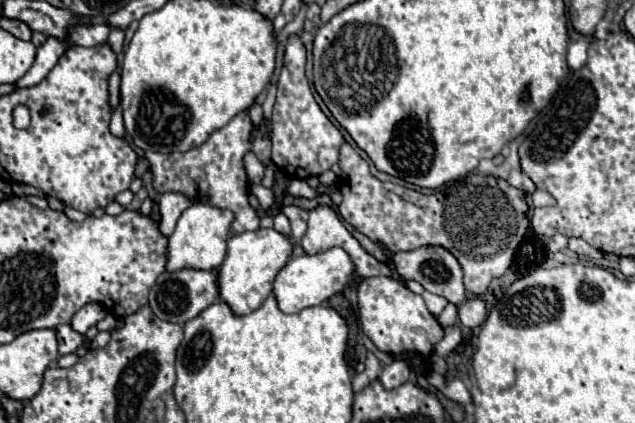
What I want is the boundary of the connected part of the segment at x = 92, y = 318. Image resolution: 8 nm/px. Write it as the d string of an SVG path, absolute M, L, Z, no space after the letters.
M89 303L89 305L81 307L81 309L73 315L73 319L71 319L71 327L73 327L73 331L85 335L87 329L89 329L91 325L97 325L105 315L107 315L107 311L105 311L101 305L97 305L97 303Z

